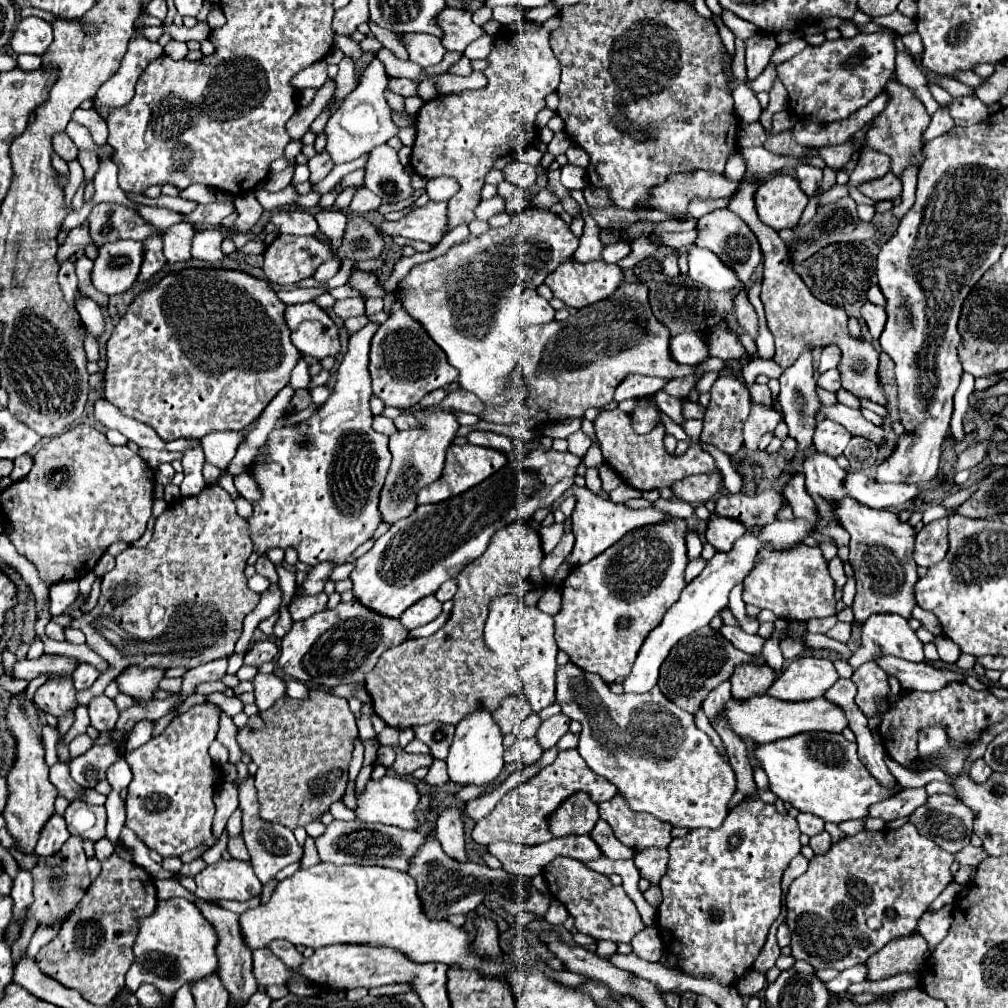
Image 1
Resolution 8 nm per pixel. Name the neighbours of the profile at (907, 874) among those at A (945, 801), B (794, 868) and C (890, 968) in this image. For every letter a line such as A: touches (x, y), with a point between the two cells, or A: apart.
A: touches (930, 838)
B: touches (797, 876)
C: touches (886, 944)

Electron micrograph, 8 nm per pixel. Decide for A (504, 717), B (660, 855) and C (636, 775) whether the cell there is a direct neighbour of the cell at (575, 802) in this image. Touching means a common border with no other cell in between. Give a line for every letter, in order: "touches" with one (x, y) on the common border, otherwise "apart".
A: apart
B: apart
C: apart

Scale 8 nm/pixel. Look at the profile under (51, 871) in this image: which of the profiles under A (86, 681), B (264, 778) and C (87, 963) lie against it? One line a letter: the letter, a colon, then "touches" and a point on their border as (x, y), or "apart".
A: apart
B: apart
C: touches (78, 903)

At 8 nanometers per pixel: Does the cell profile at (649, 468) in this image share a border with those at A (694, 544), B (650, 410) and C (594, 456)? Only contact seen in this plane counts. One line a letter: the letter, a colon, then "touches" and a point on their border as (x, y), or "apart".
A: apart
B: touches (641, 433)
C: touches (600, 450)

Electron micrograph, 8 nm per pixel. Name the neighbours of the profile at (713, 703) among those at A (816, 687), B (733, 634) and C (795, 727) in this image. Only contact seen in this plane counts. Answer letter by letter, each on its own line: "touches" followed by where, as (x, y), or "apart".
A: apart
B: apart
C: touches (722, 707)

